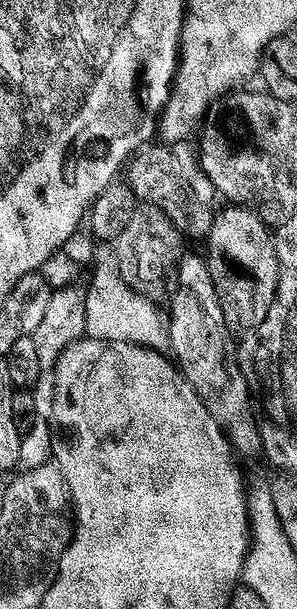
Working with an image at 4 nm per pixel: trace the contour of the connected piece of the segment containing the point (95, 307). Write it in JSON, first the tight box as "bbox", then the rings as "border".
{"bbox":[85,263,169,353],"border":[[[100,263],[92,280],[86,283],[85,329],[89,339],[105,339],[109,344],[133,343],[136,347],[149,347],[161,353],[169,350],[168,325],[160,316],[157,304],[135,290],[124,278],[119,266]]]}

